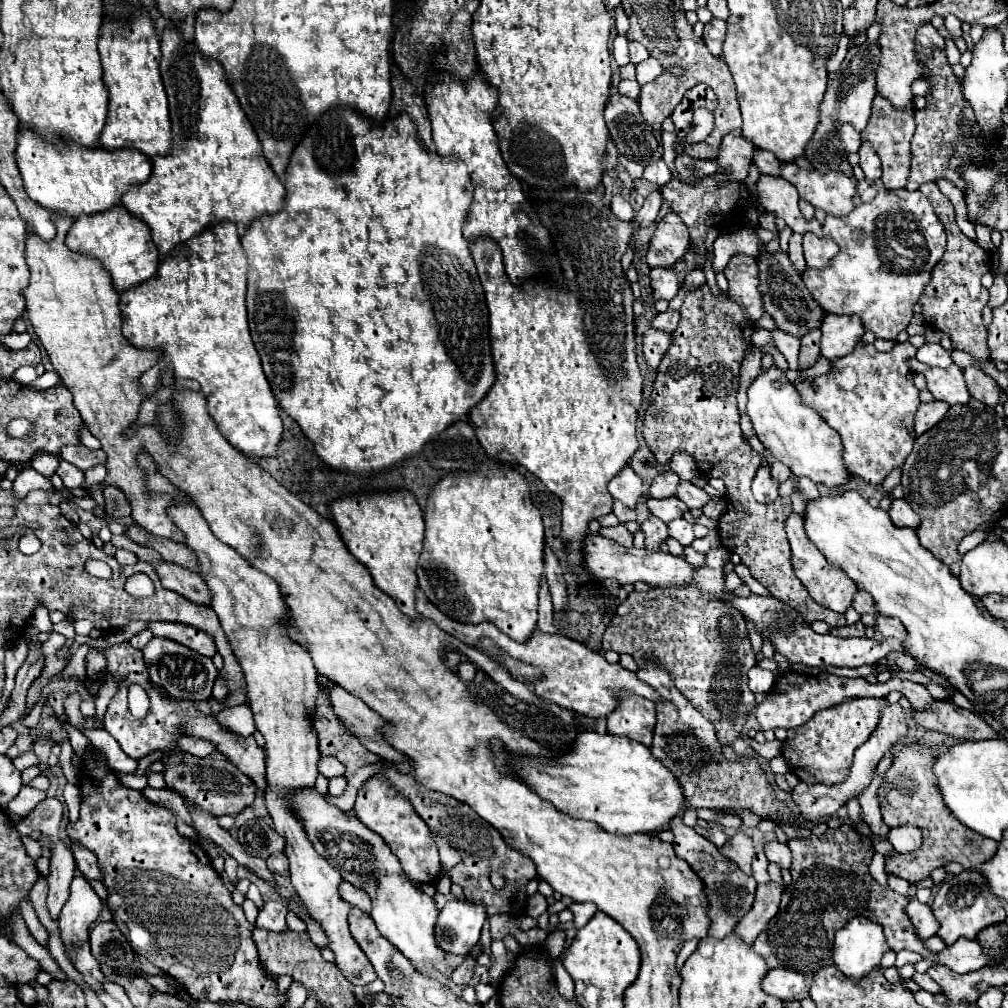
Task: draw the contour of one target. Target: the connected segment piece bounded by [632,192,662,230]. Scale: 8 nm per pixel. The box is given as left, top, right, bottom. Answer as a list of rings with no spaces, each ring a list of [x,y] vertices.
[[[654,192],[646,198],[644,206],[640,208],[640,212],[634,216],[634,224],[638,230],[642,228],[650,228],[654,222],[656,222],[656,216],[658,216],[658,210],[660,210],[660,204],[662,204],[662,194],[660,192]]]

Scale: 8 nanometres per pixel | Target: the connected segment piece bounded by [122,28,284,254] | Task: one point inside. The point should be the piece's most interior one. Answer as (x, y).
(216, 173)

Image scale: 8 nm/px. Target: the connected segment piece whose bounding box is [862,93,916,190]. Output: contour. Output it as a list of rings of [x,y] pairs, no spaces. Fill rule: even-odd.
[[[876,93],[872,104],[872,116],[868,120],[866,130],[862,130],[862,140],[870,142],[870,146],[882,160],[882,170],[884,170],[882,182],[888,190],[904,188],[910,174],[910,140],[916,128],[914,111],[914,107],[908,110],[894,110],[886,99]]]

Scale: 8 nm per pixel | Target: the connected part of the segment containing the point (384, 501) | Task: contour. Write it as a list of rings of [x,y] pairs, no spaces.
[[[408,490],[362,494],[336,500],[330,510],[334,514],[344,544],[348,546],[350,554],[370,570],[374,584],[382,592],[392,596],[406,616],[418,618],[420,614],[416,612],[416,566],[422,554],[424,516],[416,498]]]

